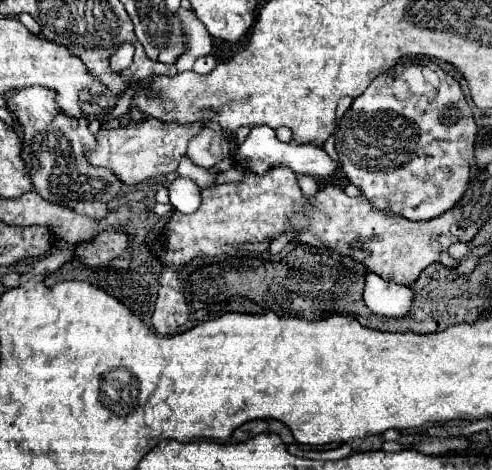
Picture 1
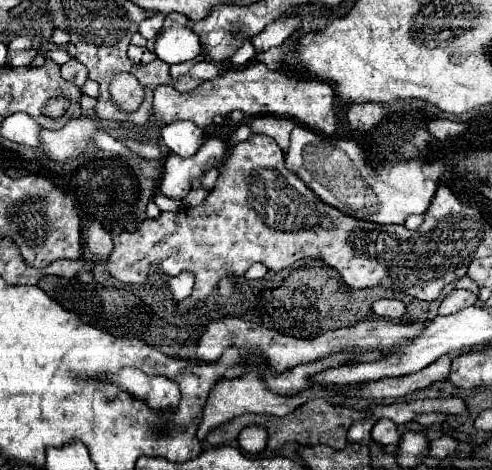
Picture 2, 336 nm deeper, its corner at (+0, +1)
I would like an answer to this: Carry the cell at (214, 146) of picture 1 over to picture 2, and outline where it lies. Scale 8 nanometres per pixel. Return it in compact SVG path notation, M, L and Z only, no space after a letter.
M177 121L177 123L169 123L169 127L161 129L161 139L169 147L169 151L173 151L181 157L189 157L201 147L203 133L193 123Z

